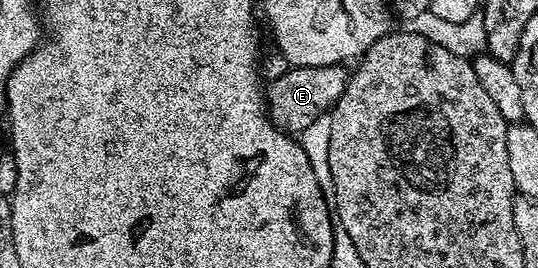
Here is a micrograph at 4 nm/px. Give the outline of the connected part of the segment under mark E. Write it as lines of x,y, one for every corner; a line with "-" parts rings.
345,64
324,66
300,66
287,68
274,82
264,89
264,109
270,122
278,129
291,135
301,134
303,129
312,127
316,119
327,116
340,95
346,89
348,69

